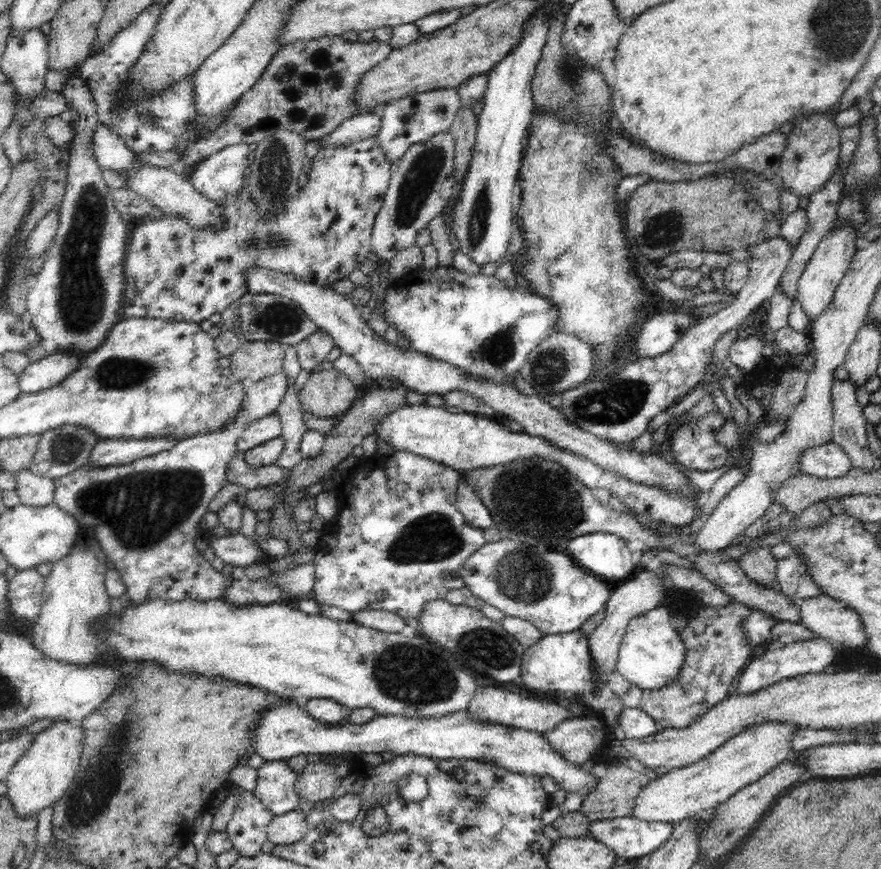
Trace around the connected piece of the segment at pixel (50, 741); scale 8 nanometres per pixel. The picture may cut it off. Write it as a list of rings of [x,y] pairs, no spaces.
[[[57,721],[34,736],[32,744],[20,760],[12,766],[6,778],[7,796],[15,813],[20,816],[38,816],[44,808],[53,806],[56,800],[64,796],[76,777],[79,768],[83,740],[82,727],[74,727],[68,721]]]

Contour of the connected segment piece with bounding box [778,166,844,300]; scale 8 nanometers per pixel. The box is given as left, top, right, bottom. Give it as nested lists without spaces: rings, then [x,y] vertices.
[[[839,166],[837,172],[832,176],[832,179],[825,184],[819,192],[810,196],[810,204],[806,212],[808,217],[808,229],[805,230],[805,234],[802,236],[802,239],[795,246],[791,259],[784,269],[784,272],[782,272],[780,280],[778,280],[778,287],[780,287],[780,291],[783,292],[783,294],[787,294],[789,298],[793,298],[793,300],[796,300],[796,296],[798,294],[797,286],[806,264],[808,264],[812,253],[816,250],[817,244],[820,240],[823,240],[826,234],[828,234],[835,222],[837,214],[836,210],[840,205],[842,192],[844,190],[843,177],[844,171],[842,171]]]

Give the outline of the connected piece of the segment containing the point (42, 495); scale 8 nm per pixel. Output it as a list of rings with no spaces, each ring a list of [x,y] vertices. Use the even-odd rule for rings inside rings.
[[[30,469],[15,472],[16,492],[22,504],[33,507],[48,506],[54,500],[54,481],[45,476],[38,476]]]

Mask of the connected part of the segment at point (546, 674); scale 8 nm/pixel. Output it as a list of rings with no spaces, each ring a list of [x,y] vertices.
[[[580,629],[564,634],[542,634],[542,639],[536,645],[525,648],[519,684],[524,684],[526,688],[538,690],[538,692],[570,690],[570,692],[580,692],[583,695],[590,695],[595,689],[589,638]]]

